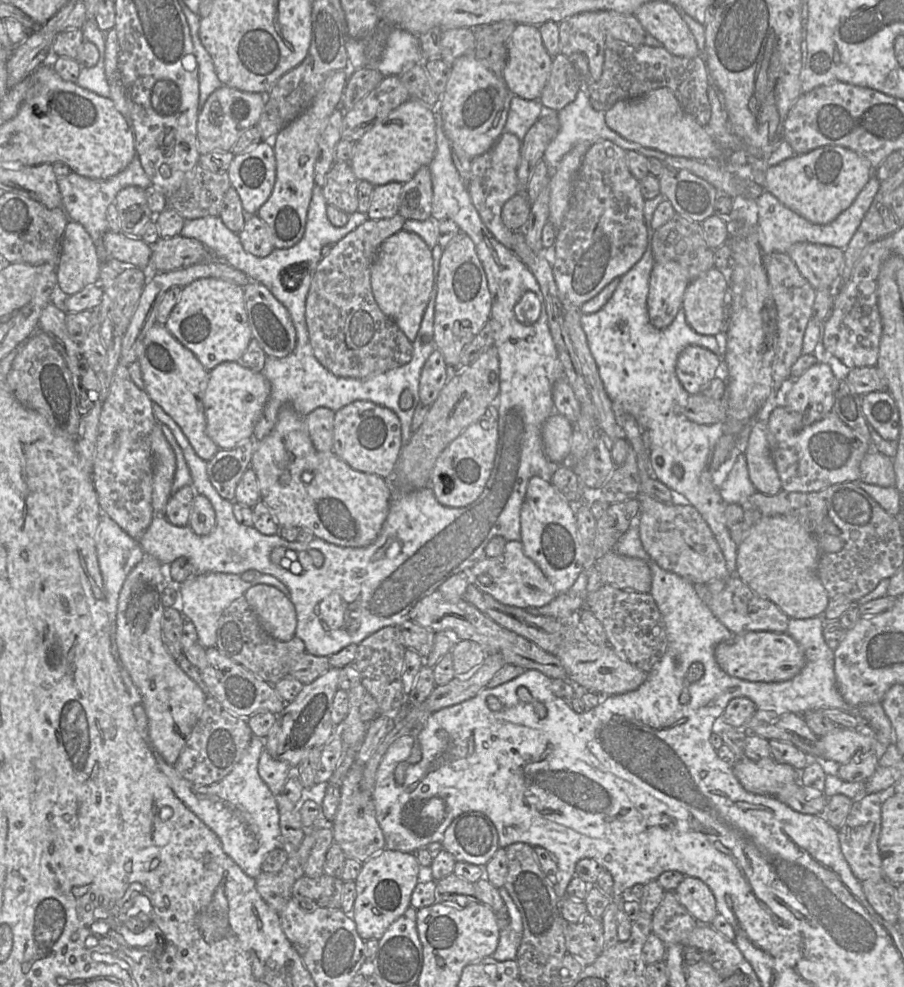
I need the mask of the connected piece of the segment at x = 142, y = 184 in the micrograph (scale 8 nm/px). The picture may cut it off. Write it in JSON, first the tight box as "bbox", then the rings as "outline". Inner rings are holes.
{"bbox":[57,153,151,264],"outline":[[[137,153],[124,170],[107,179],[92,179],[71,171],[67,176],[59,177],[57,182],[62,195],[62,209],[69,220],[80,223],[90,235],[101,264],[110,259],[103,243],[103,236],[110,230],[107,221],[108,206],[114,203],[117,193],[127,186],[146,190],[151,185]]]}

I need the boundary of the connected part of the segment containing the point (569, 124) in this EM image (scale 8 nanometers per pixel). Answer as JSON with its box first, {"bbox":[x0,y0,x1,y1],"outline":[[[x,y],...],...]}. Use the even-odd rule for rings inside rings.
{"bbox":[543,89,641,169],"outline":[[[581,89],[575,100],[557,112],[560,129],[555,138],[548,144],[543,160],[550,169],[555,169],[562,158],[577,144],[593,145],[599,141],[611,141],[625,151],[631,150],[640,153],[641,145],[628,141],[615,131],[611,130],[605,122],[605,112],[596,111],[589,99],[586,89]]]}

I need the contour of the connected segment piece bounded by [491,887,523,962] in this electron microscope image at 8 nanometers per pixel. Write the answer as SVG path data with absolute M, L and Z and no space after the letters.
M505 887L498 888L498 891L510 915L510 923L500 930L498 946L491 956L500 962L516 960L523 933L521 914Z

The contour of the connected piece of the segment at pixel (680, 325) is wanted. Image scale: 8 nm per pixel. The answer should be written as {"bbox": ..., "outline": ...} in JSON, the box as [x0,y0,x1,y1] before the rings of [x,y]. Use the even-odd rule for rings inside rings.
{"bbox":[580,193,757,573],"outline":[[[660,193],[653,199],[645,200],[643,213],[647,229],[647,248],[643,256],[627,273],[620,277],[618,286],[607,303],[595,313],[582,313],[580,323],[585,333],[589,350],[595,360],[600,378],[605,391],[611,399],[612,405],[620,404],[625,412],[631,414],[636,419],[642,430],[647,430],[650,433],[650,463],[657,479],[671,491],[676,491],[683,495],[697,509],[711,529],[724,555],[728,570],[731,573],[736,573],[738,545],[732,540],[726,524],[726,506],[727,504],[745,501],[757,492],[757,490],[749,478],[747,461],[744,454],[737,456],[731,471],[721,487],[718,489],[714,485],[712,480],[712,473],[714,471],[711,471],[709,467],[710,427],[706,424],[696,424],[683,415],[683,408],[690,394],[683,388],[676,375],[677,358],[684,348],[690,345],[697,345],[718,355],[720,352],[718,341],[714,335],[701,335],[695,332],[688,325],[682,307],[678,310],[672,323],[664,329],[658,329],[651,324],[647,311],[650,274],[655,262],[652,253],[654,230],[651,226],[651,220],[655,209],[664,199],[665,197]],[[675,464],[680,464],[683,467],[684,472],[681,478],[676,477],[672,472],[672,467]]]}

